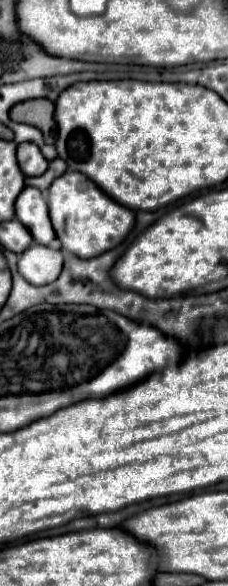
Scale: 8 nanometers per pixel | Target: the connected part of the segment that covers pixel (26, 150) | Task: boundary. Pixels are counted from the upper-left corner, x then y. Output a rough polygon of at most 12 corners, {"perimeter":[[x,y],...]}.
{"perimeter":[[31,142],[19,144],[25,176],[41,176],[49,162]]}

